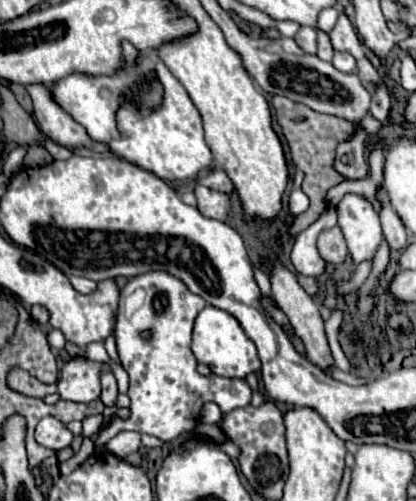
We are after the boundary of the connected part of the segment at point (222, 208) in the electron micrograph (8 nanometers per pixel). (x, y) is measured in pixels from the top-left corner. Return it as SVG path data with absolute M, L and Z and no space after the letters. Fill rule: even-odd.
M195 185L195 197L197 197L197 209L211 219L225 221L229 213L229 197L225 193L213 191L203 185Z

